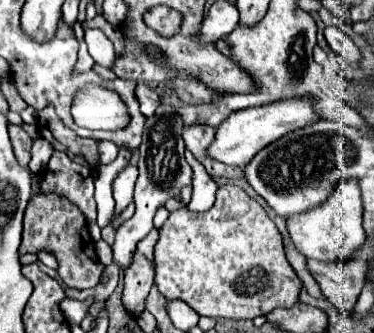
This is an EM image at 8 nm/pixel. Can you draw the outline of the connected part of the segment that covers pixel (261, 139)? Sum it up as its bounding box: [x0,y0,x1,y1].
[206,98,316,168]

